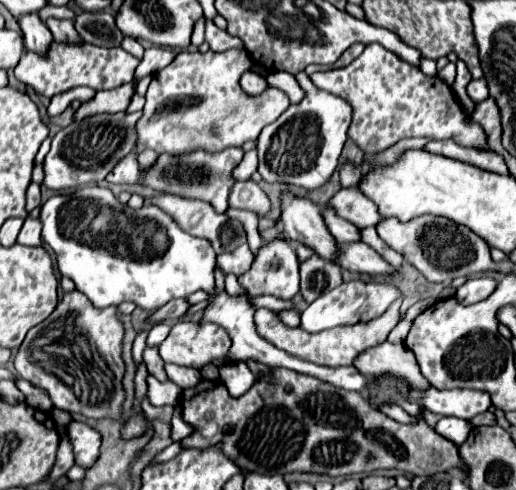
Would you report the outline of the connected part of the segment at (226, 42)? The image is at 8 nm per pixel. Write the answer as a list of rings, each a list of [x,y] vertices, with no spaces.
[[[206,20],[206,42],[210,44],[210,50],[214,50],[214,52],[226,52],[230,48],[242,46],[240,40],[236,40],[234,36],[228,36],[212,20]]]

